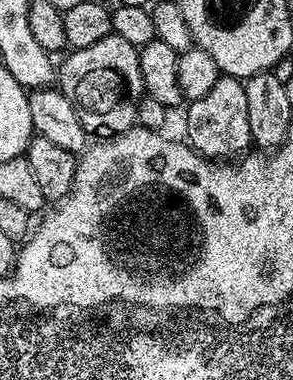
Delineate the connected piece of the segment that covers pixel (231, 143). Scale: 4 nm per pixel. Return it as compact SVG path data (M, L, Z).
M219 75L216 86L212 86L204 98L189 101L185 139L198 155L207 160L226 162L241 157L249 149L246 147L251 147L245 88L245 83L236 77Z

